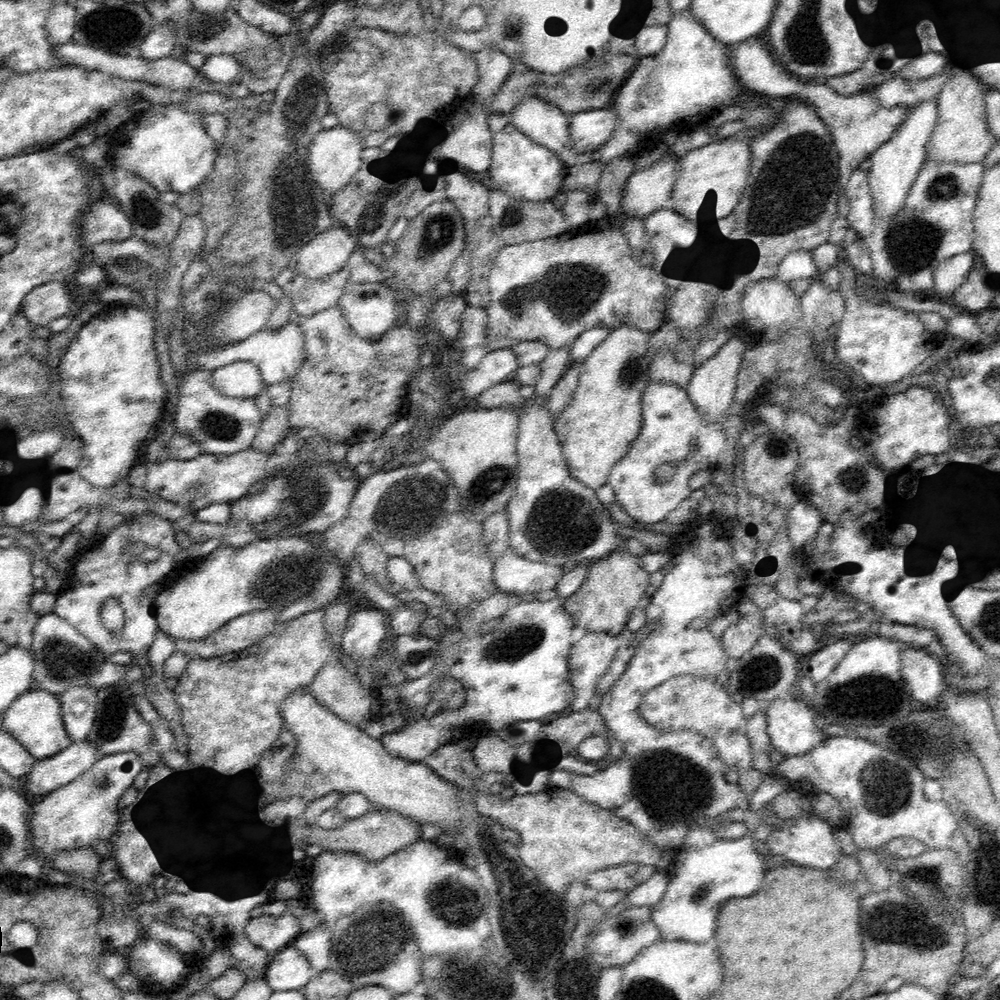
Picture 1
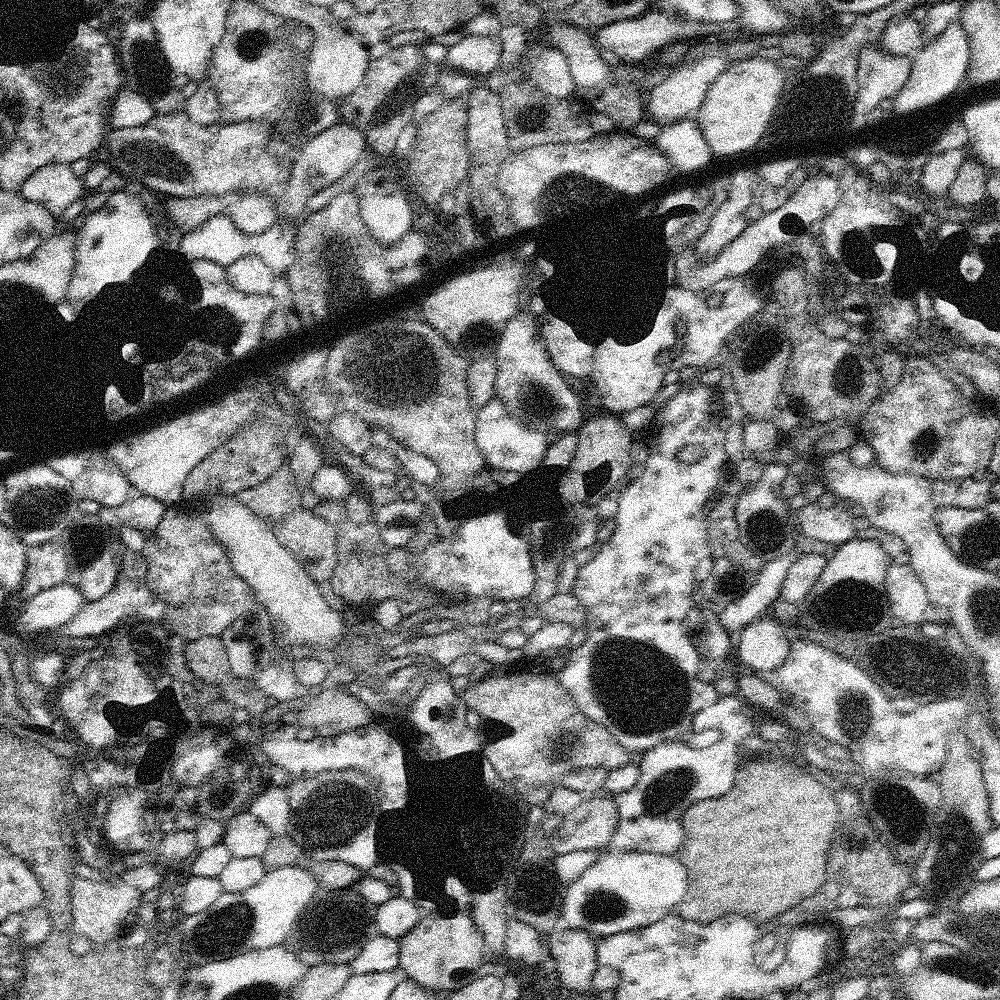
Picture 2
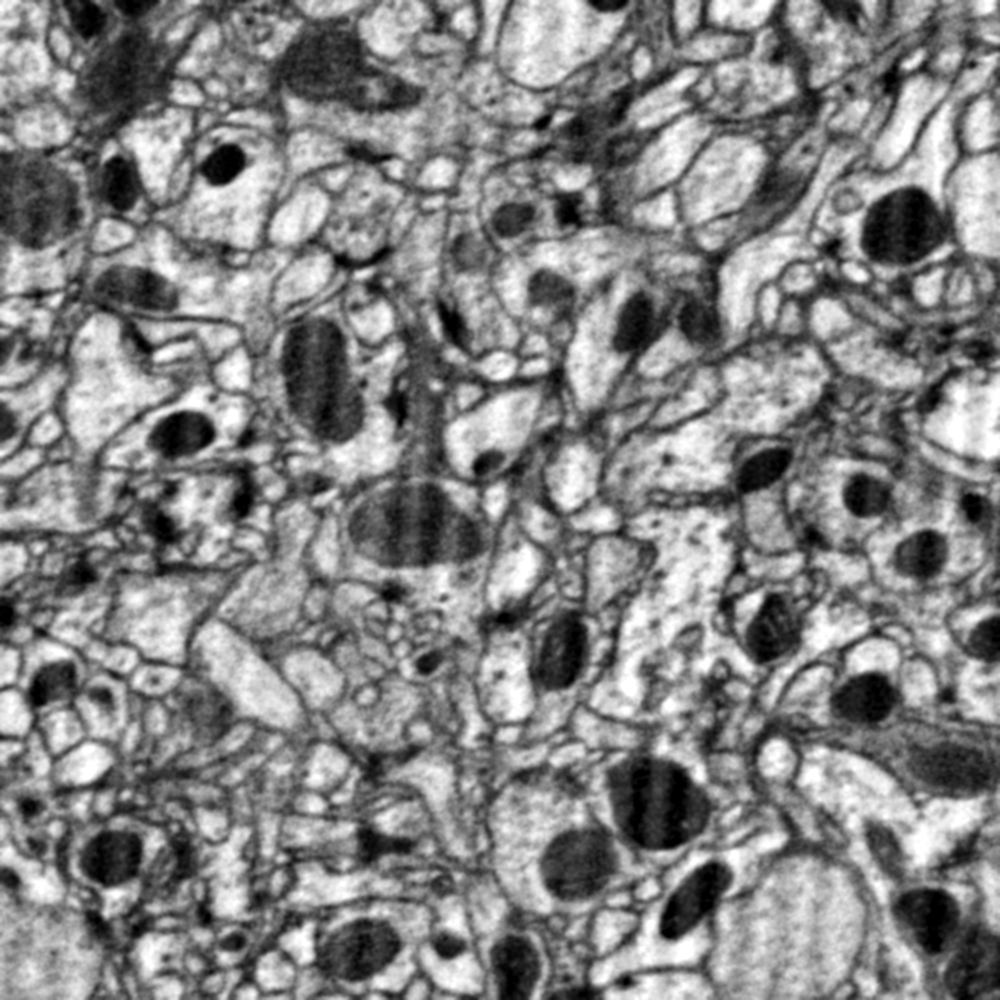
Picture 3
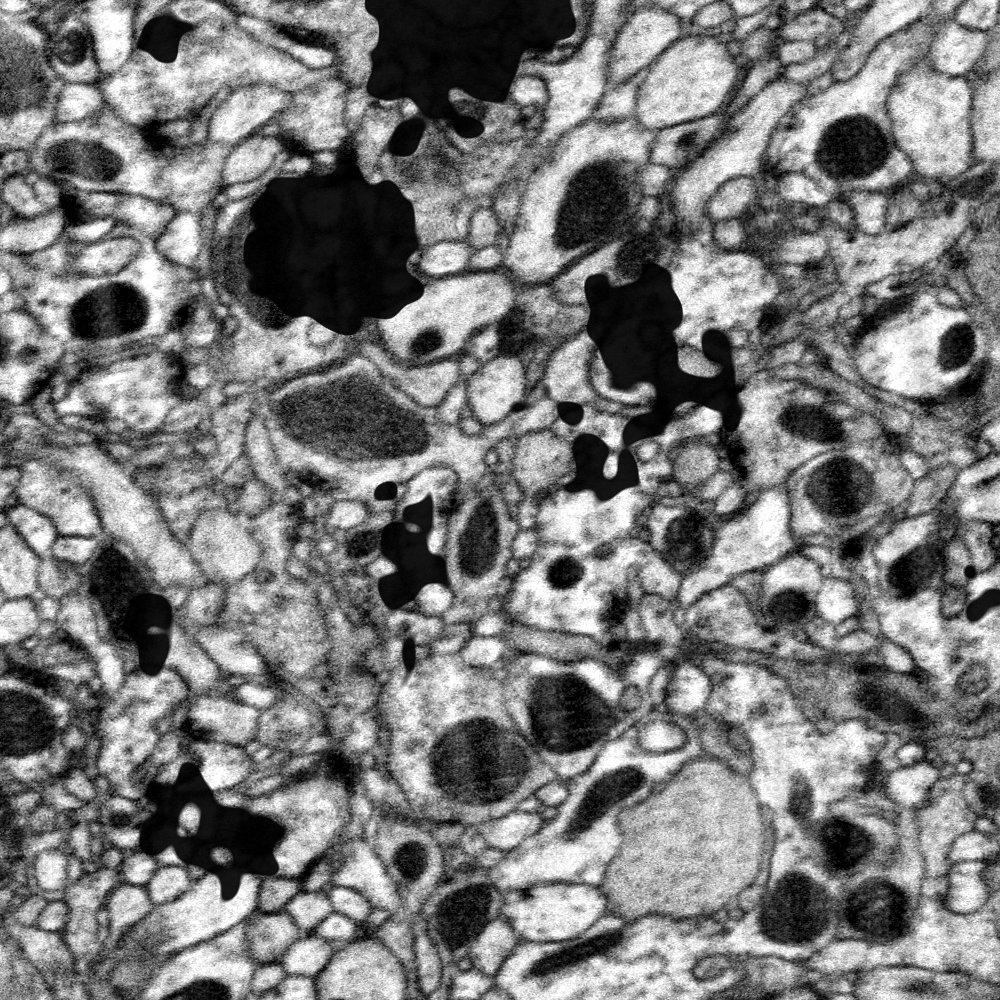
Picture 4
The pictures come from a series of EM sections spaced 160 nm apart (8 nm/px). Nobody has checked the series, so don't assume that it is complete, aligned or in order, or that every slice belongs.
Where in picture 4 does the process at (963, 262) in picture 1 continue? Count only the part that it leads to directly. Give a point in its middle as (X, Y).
(869, 210)

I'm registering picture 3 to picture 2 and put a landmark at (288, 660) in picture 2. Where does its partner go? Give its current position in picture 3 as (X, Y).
(307, 798)

